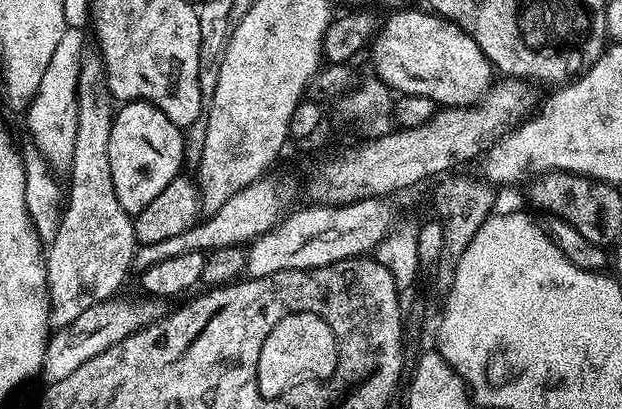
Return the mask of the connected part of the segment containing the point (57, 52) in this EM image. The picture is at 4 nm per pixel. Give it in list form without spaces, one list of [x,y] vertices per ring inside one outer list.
[[[69,28],[63,35],[51,55],[41,83],[30,104],[25,109],[27,115],[27,132],[35,143],[35,148],[43,163],[52,173],[67,174],[73,162],[74,139],[78,126],[78,84],[82,68],[84,31],[80,28]]]

